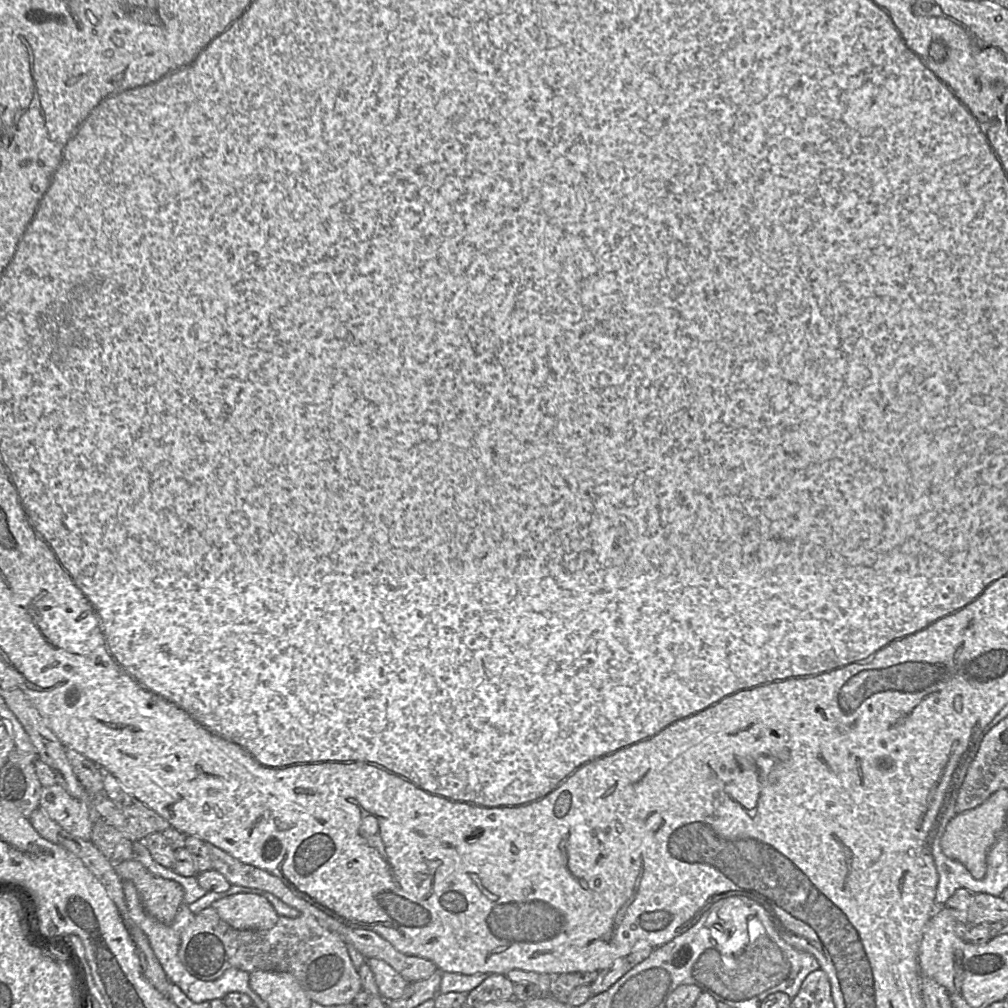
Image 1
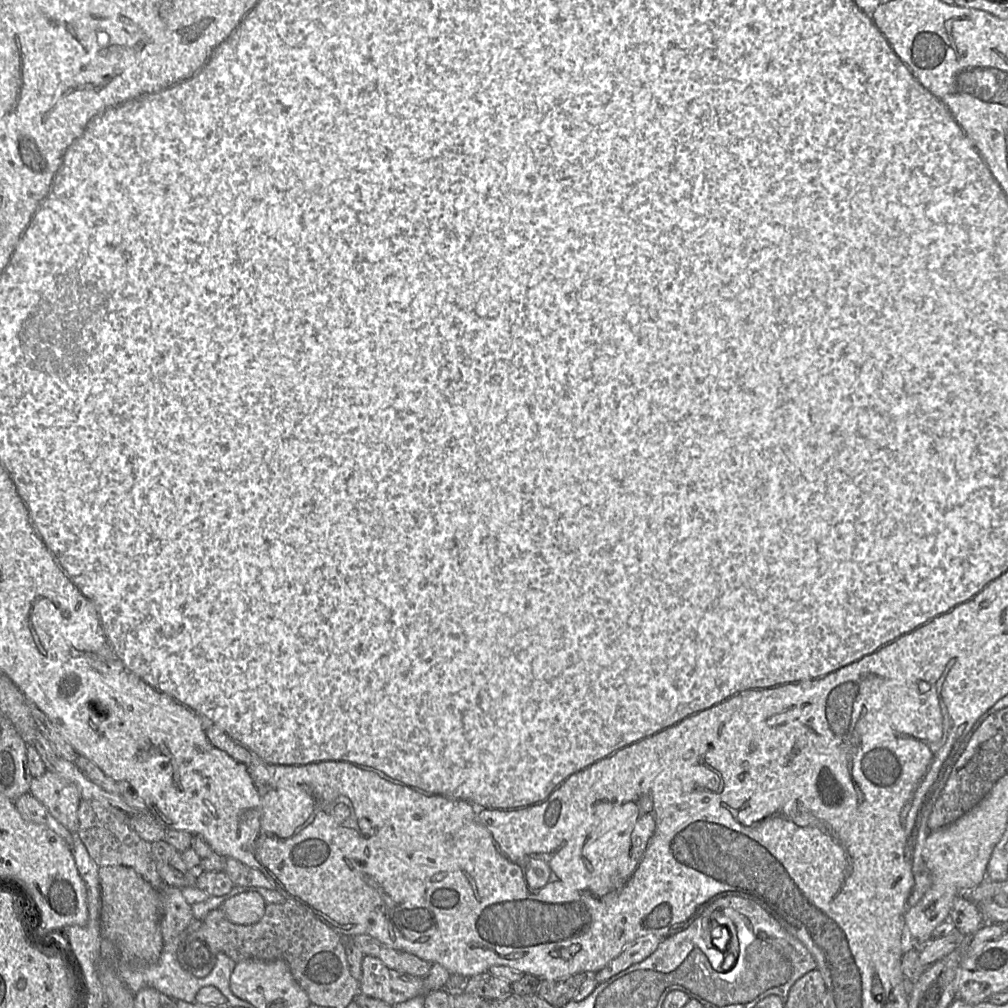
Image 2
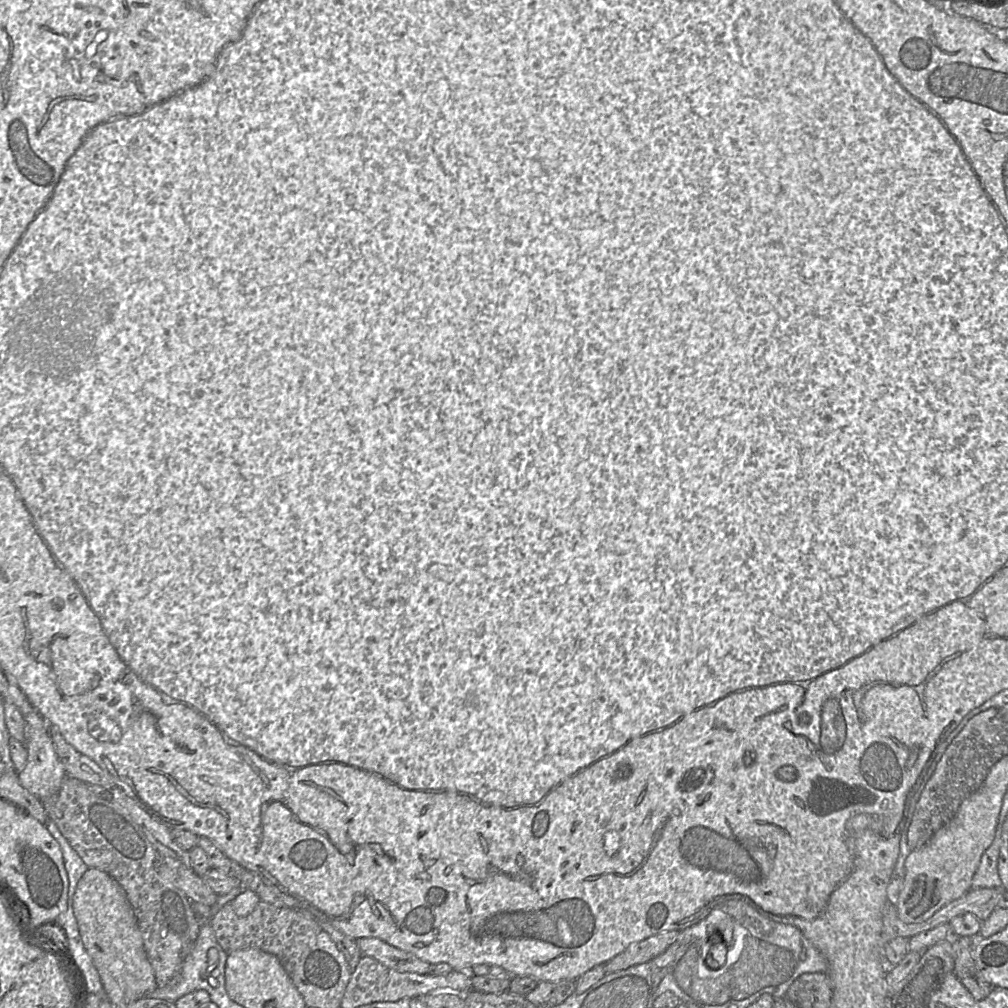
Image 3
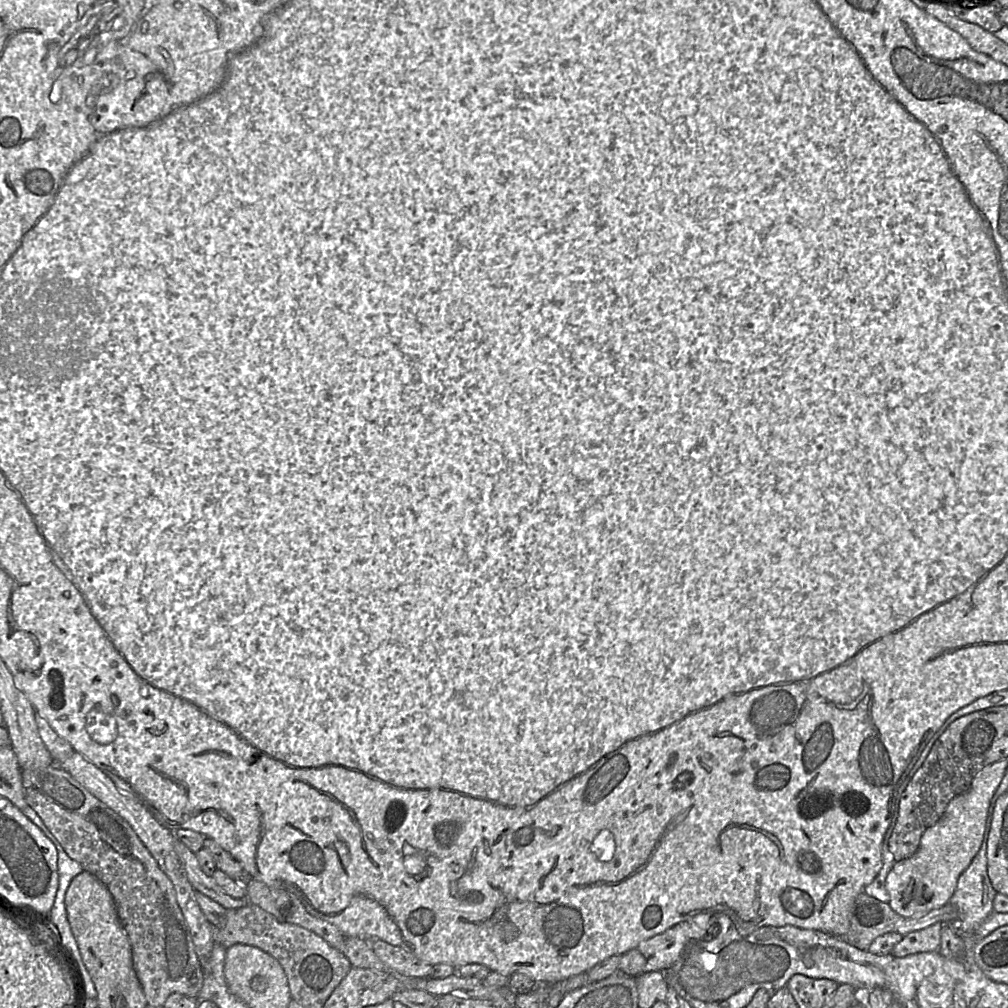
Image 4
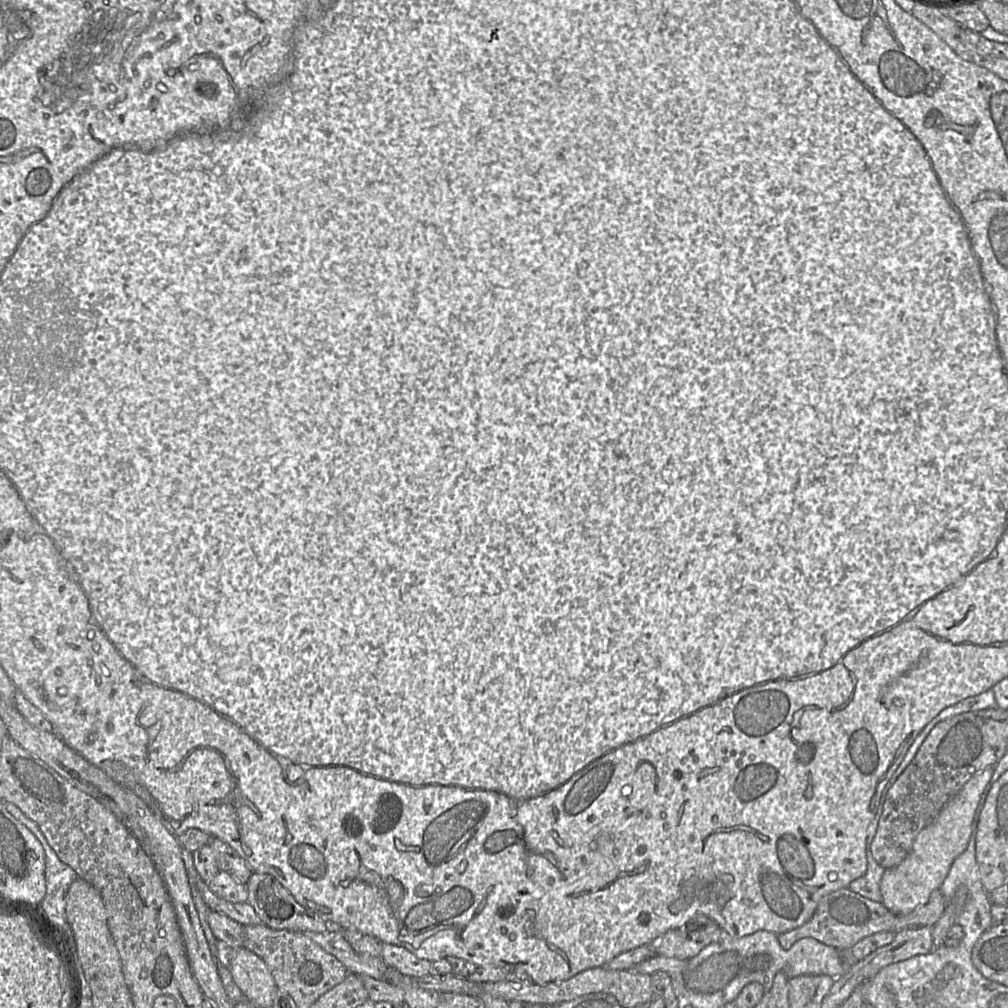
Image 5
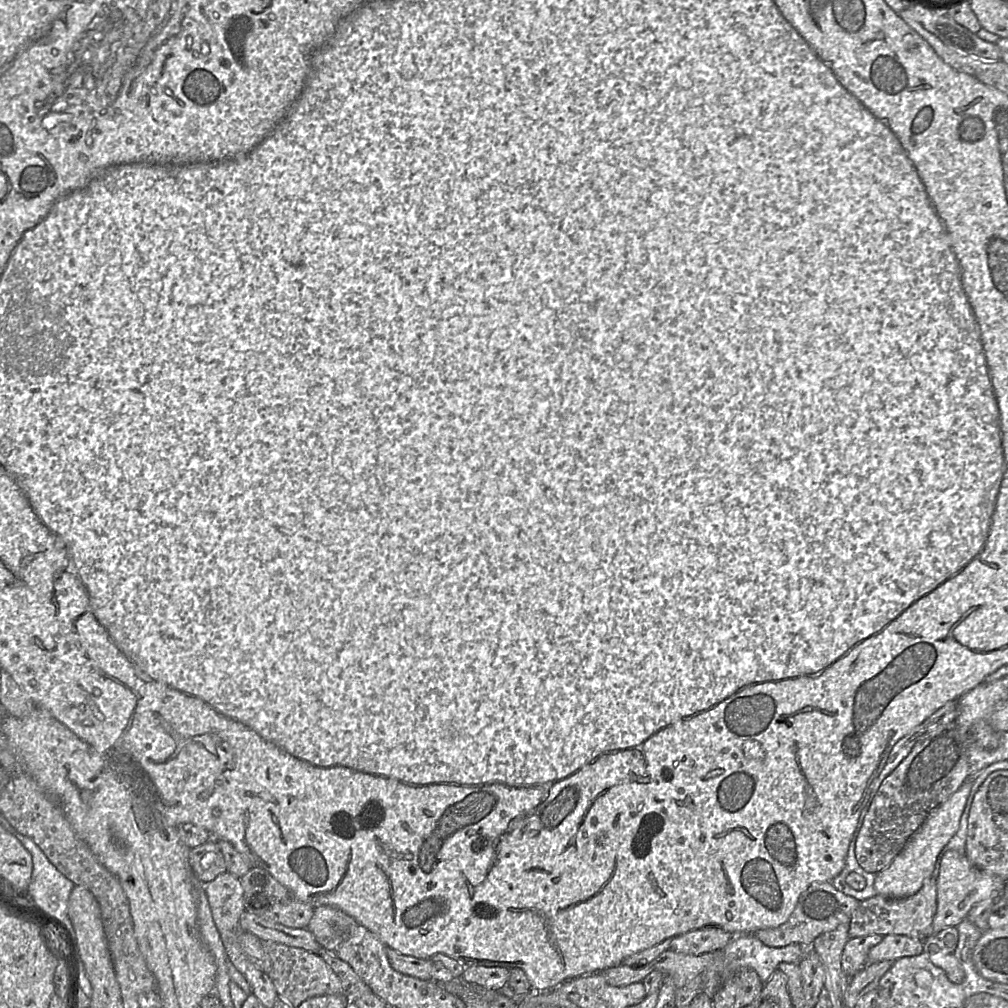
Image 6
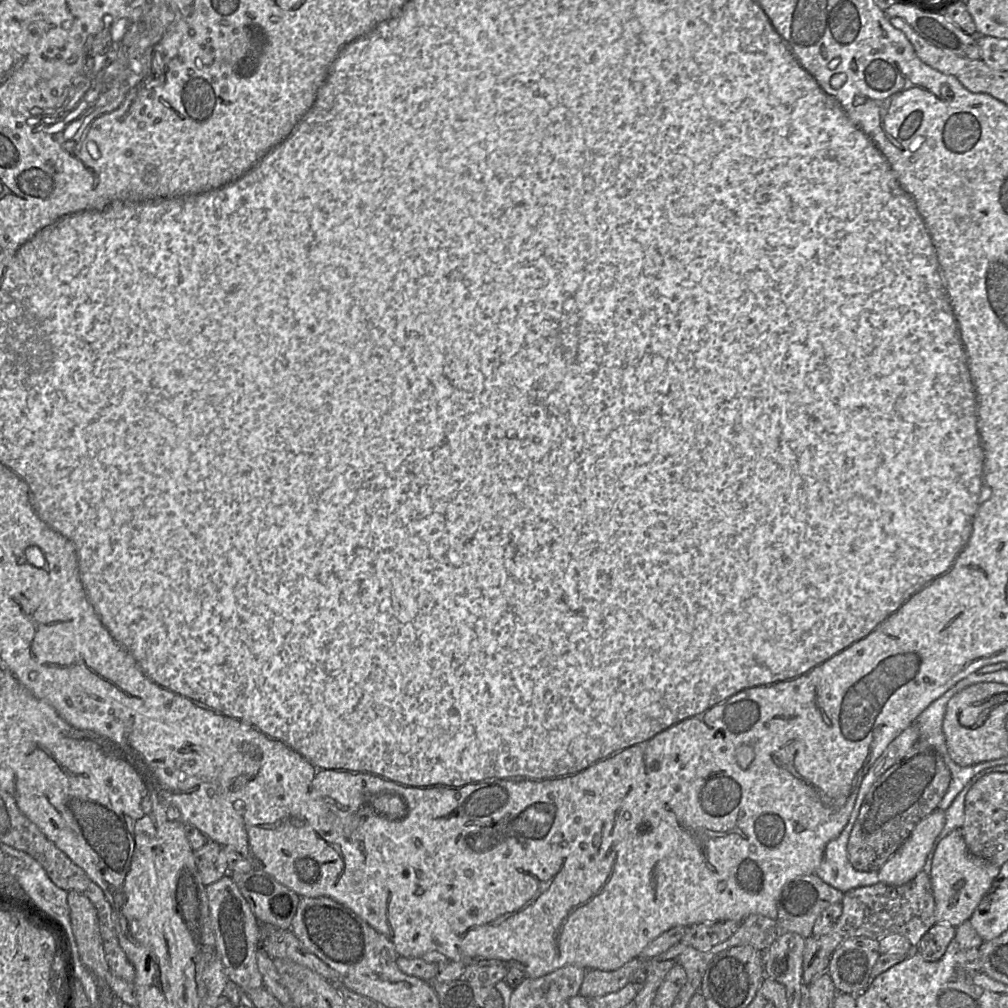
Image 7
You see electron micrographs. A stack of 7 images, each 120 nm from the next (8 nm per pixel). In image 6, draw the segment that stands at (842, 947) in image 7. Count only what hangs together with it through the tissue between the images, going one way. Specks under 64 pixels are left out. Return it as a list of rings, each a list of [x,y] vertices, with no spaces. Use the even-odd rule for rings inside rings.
[[[882,935],[850,938],[841,956],[841,966],[846,975],[851,978],[860,972],[867,964],[869,951],[879,944],[882,939]]]

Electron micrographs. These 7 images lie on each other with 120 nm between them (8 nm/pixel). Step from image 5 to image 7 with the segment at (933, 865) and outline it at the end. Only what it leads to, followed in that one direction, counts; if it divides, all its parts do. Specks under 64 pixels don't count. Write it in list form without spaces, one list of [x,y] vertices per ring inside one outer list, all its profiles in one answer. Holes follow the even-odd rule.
[[[936,809],[920,821],[899,849],[879,869],[879,882],[899,886],[923,870],[928,854],[945,825],[945,811]]]

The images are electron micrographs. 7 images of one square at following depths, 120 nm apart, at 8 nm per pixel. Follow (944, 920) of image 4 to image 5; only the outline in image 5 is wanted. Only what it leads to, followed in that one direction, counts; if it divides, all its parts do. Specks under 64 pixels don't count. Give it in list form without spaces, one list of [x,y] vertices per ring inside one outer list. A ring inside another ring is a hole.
[[[842,888],[823,897],[808,922],[779,934],[778,941],[784,949],[788,949],[801,938],[811,937],[825,945],[850,951],[858,941],[869,935],[883,931],[897,933],[905,929],[909,927],[906,925],[904,915],[896,915],[881,902],[865,898],[849,888]]]

